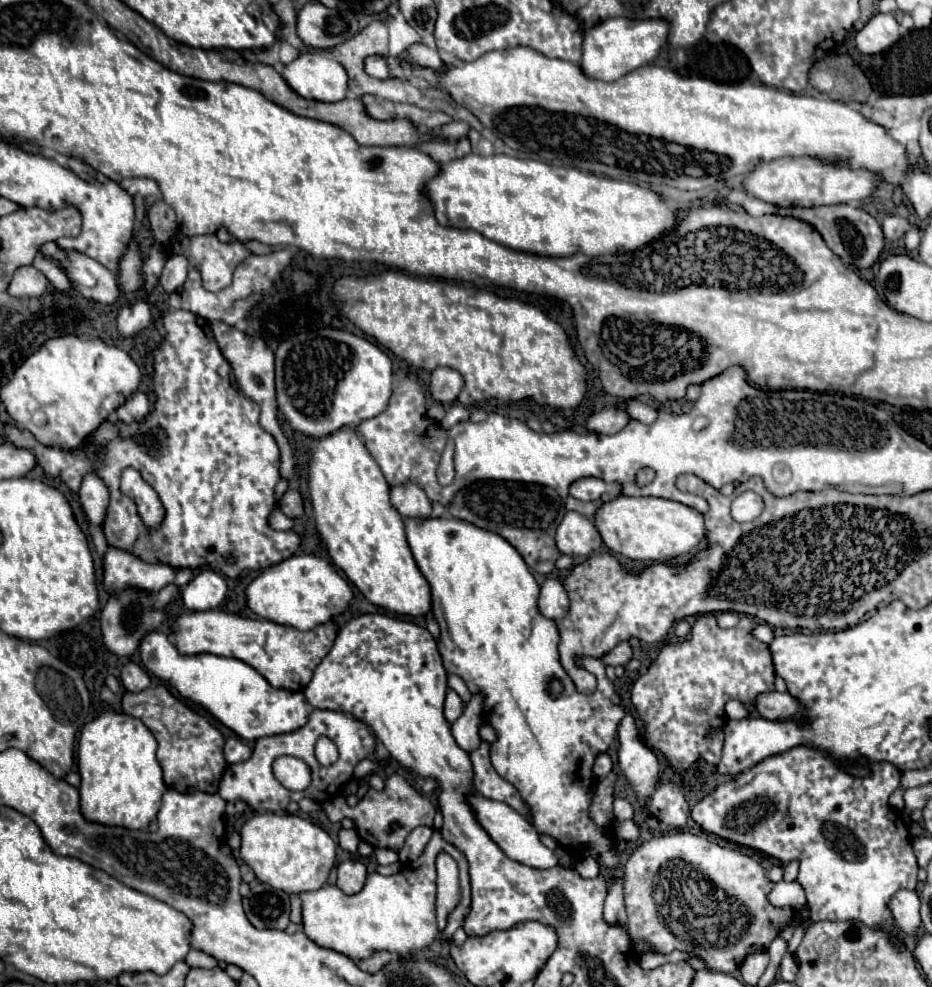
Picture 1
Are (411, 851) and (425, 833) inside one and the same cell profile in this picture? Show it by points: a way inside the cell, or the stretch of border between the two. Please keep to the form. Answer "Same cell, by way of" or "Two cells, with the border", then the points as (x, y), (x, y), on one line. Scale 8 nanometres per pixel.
Same cell, by way of (417, 843)

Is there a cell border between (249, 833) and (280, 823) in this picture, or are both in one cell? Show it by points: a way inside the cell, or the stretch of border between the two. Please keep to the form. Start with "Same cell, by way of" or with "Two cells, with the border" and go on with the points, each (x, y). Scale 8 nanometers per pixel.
Same cell, by way of (251, 825)

